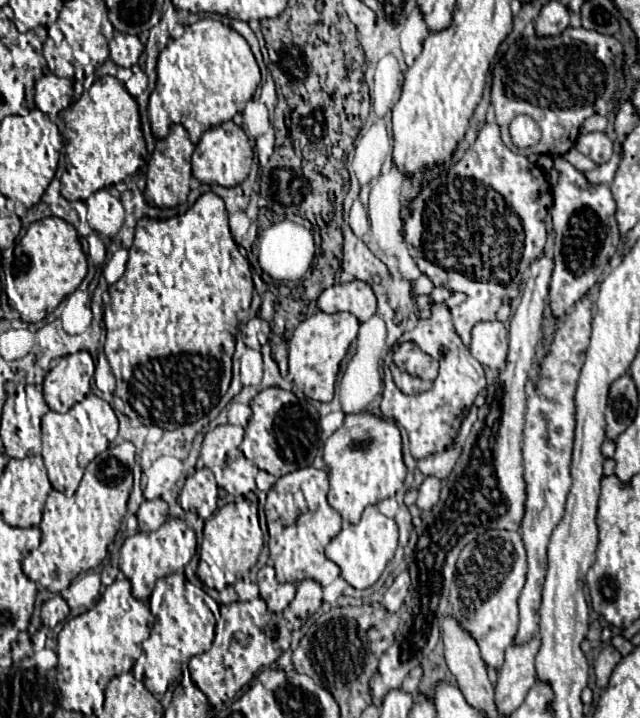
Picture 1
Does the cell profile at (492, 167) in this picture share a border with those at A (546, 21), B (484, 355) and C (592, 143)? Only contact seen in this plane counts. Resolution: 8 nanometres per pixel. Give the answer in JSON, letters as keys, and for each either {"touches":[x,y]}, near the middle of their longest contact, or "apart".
{"A":"apart","B":{"touches":[473,327]},"C":"apart"}

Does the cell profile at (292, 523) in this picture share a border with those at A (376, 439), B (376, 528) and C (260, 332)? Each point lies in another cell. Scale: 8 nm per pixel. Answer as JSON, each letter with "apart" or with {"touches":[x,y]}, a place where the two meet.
{"A":{"touches":[327,499]},"B":{"touches":[327,545]},"C":"apart"}

